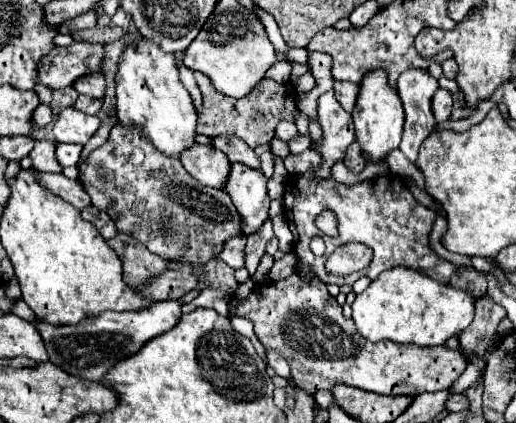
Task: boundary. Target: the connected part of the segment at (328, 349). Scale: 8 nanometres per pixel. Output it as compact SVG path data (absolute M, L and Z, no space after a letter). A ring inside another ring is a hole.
M298 273L272 283L262 283L250 291L250 295L238 301L234 315L246 317L254 323L254 333L264 349L274 349L280 353L292 369L292 379L300 389L314 395L318 389L332 389L336 383L344 383L350 387L358 387L364 391L372 391L378 395L416 395L416 393L430 393L430 391L444 391L448 389L460 373L466 369L466 359L460 351L440 347L418 347L418 345L402 345L394 341L366 341L358 335L356 325L352 319L344 319L342 307L338 301L328 293L326 285L314 275L310 281L302 281Z

